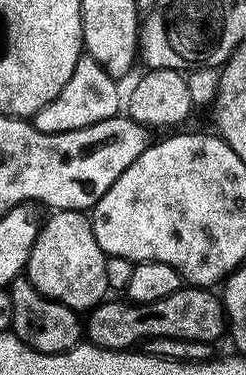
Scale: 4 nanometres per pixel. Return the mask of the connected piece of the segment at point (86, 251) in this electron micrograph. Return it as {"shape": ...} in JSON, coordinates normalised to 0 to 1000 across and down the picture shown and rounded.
{"shape":[[[228,560],[199,573],[207,581],[167,595],[146,651],[106,696],[102,739],[167,784],[260,811],[321,832],[362,832],[407,808],[435,803],[447,760],[431,723],[435,680],[390,651],[382,613],[366,603],[366,581],[329,560]]]}

